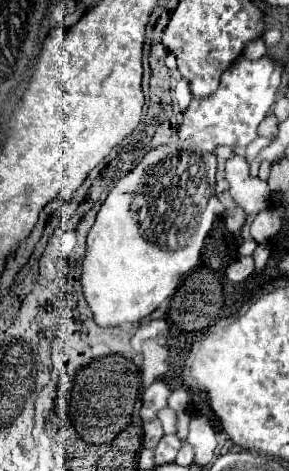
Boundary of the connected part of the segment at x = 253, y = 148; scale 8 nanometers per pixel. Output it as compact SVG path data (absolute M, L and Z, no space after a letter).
M257 138L255 142L251 142L251 144L247 146L247 150L245 150L245 158L247 158L247 162L251 164L267 144L269 144L269 140L267 140L267 138Z

